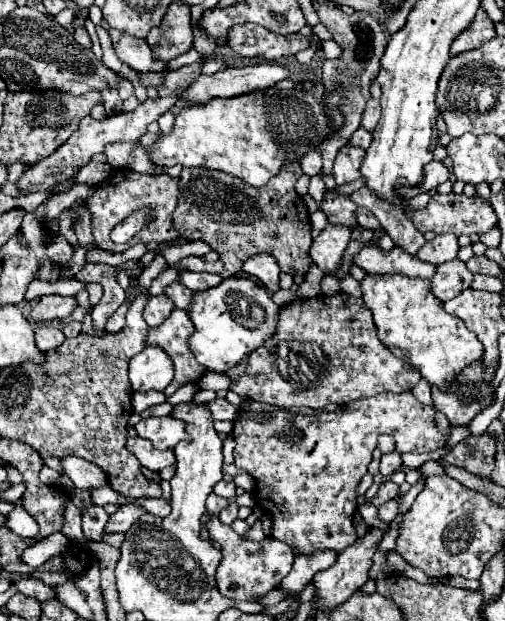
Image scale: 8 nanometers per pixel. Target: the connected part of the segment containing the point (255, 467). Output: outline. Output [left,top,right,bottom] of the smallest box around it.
[232,392,448,554]

